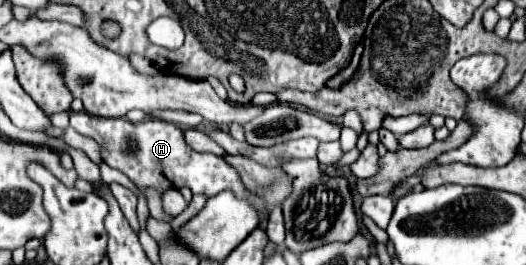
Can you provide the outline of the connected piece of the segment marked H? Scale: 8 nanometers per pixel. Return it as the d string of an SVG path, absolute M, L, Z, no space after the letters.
M67 110L67 114L71 118L69 124L79 134L89 136L101 144L105 164L121 170L125 176L129 176L133 184L141 188L153 186L159 192L169 190L169 186L177 186L177 188L189 186L191 192L199 192L207 196L215 196L221 190L233 190L239 198L249 198L255 202L255 206L261 210L259 226L261 228L267 226L265 202L259 196L249 194L245 186L241 186L237 172L231 166L225 166L225 162L221 162L219 156L209 152L195 152L193 148L189 148L183 140L183 132L175 124L155 118L147 118L139 124L131 124L127 118L99 118L87 112L73 112L73 110Z

